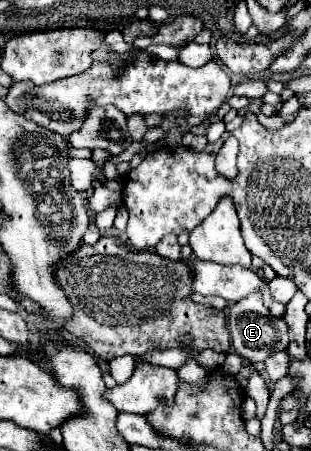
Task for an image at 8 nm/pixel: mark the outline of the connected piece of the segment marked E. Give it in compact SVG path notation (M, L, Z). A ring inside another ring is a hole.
M252 292L250 296L238 300L234 306L230 306L230 312L228 312L228 328L230 328L234 350L242 358L248 358L252 364L266 360L272 352L286 350L288 348L288 328L274 326L274 324L276 320L270 316L268 308L264 306L260 292Z

